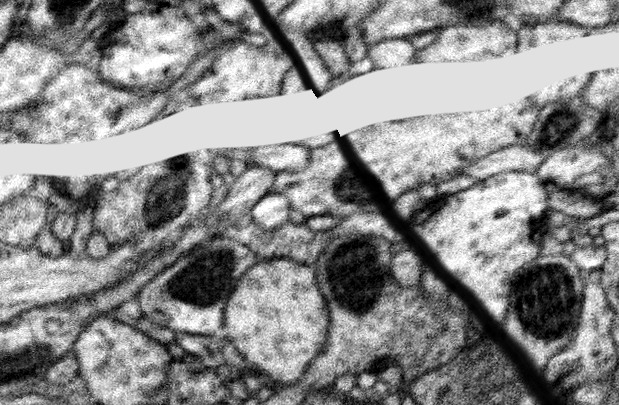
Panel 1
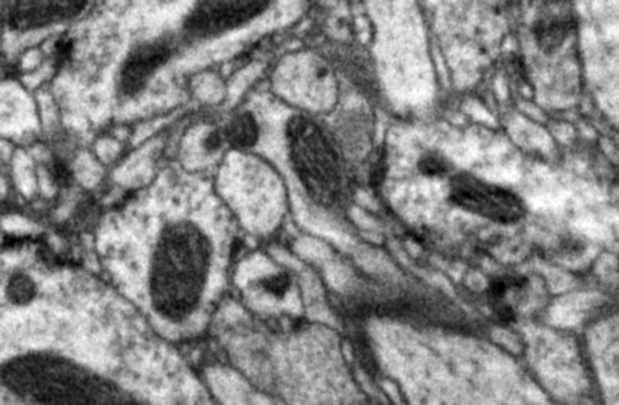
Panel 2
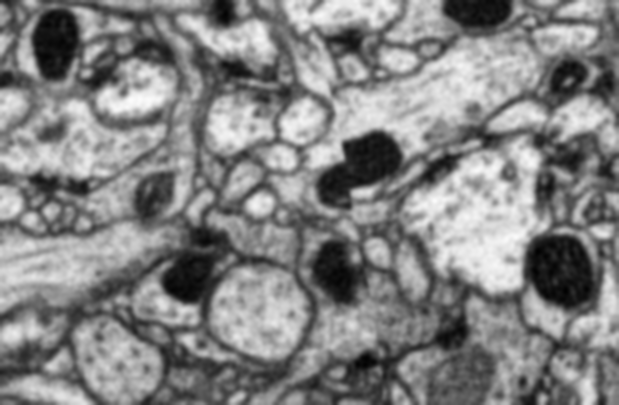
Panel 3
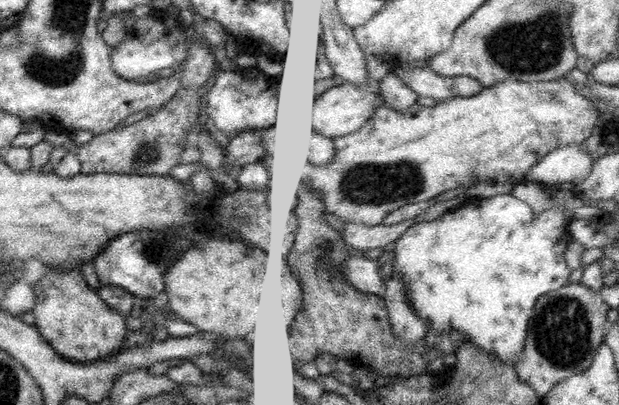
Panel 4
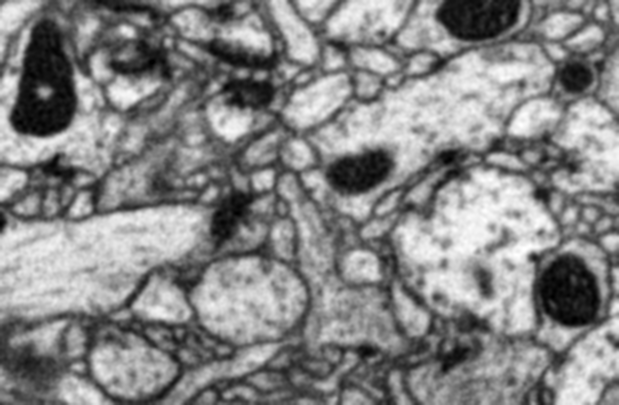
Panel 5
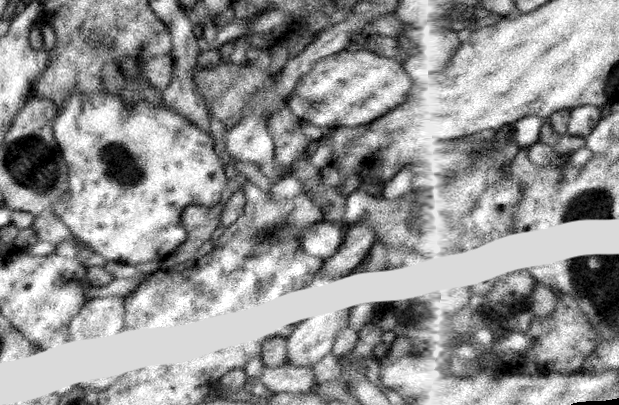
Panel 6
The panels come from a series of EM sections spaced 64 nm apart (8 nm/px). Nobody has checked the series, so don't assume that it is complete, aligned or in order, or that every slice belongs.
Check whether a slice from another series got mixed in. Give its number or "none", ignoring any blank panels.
2

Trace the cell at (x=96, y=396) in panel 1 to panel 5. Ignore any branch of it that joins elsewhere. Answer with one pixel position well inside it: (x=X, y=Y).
(x=130, y=369)

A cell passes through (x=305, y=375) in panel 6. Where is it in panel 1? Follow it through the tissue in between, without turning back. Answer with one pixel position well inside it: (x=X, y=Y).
(x=396, y=55)

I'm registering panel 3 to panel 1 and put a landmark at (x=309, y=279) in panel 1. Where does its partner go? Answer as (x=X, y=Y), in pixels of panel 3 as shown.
(x=293, y=277)

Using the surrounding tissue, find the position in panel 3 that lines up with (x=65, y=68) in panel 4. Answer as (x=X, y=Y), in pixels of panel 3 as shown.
(x=57, y=123)

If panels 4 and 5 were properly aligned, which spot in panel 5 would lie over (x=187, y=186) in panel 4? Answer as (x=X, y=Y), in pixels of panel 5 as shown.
(x=198, y=207)

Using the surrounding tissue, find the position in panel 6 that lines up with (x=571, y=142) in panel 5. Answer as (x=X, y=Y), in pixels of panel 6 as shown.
(x=62, y=301)

